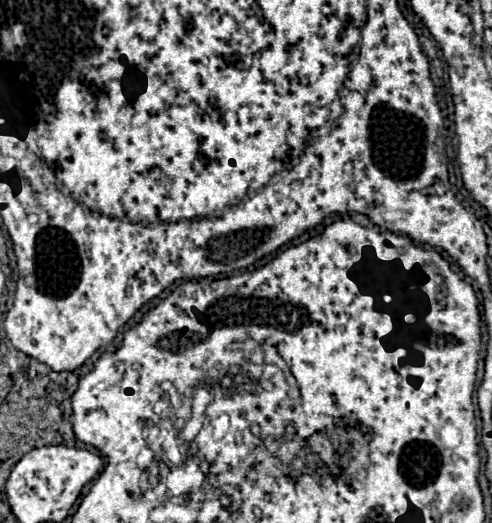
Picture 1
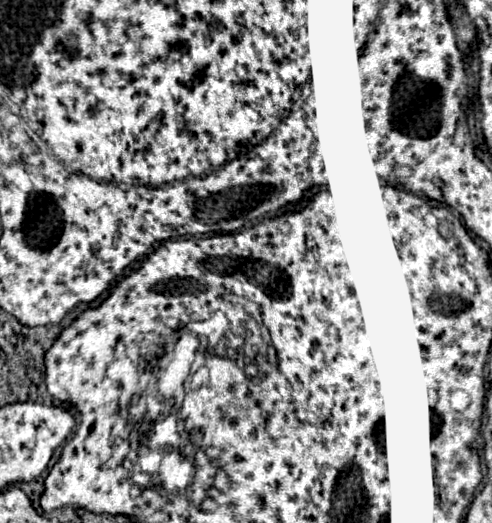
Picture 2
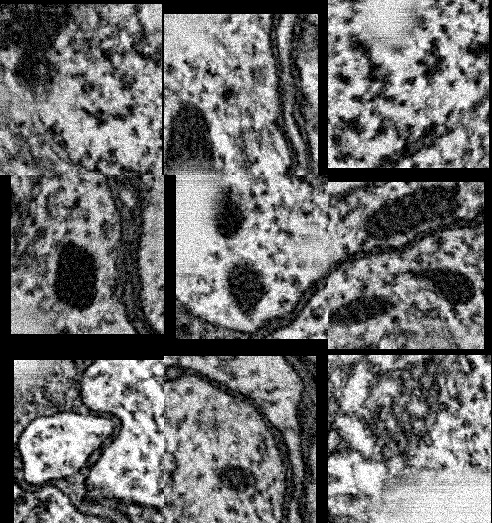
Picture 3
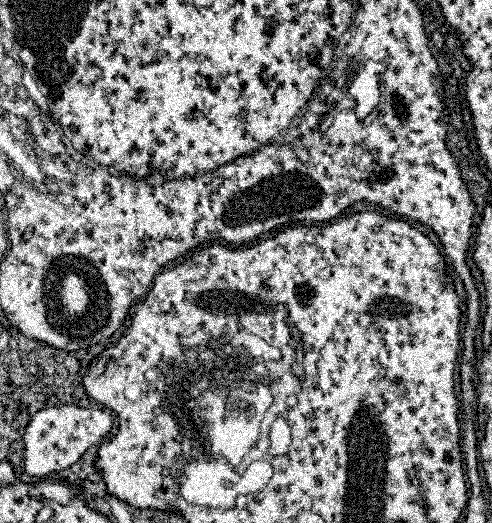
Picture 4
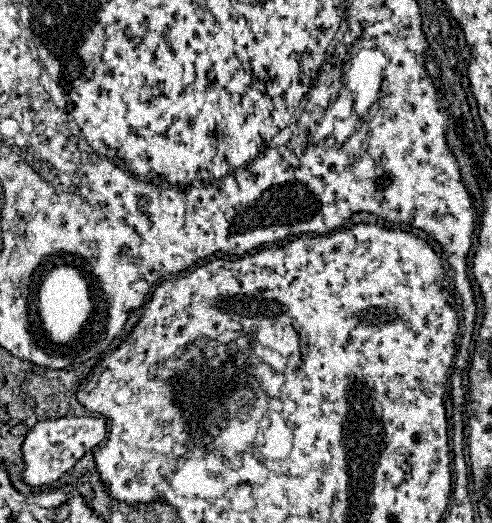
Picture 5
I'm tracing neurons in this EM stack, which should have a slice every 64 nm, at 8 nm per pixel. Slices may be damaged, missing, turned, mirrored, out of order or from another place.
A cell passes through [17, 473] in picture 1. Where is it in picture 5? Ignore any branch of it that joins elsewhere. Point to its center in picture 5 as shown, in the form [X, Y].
[54, 447]

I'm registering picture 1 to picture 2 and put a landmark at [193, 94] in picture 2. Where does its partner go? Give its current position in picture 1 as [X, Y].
[210, 129]

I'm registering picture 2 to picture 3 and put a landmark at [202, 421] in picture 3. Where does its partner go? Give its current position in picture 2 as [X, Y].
[398, 239]

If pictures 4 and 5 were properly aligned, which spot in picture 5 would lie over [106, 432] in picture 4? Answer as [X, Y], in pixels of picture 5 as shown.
[96, 437]

